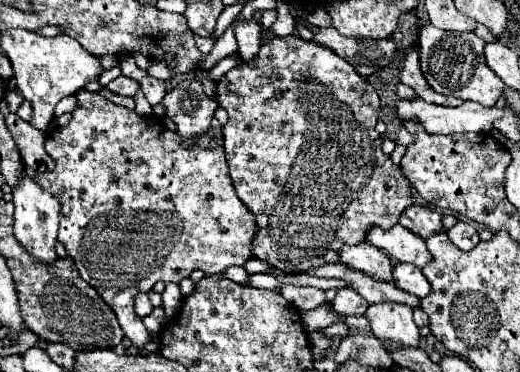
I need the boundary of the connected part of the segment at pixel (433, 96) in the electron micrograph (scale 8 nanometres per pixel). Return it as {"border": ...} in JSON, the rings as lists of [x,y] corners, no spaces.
{"border":[[[413,51],[411,55],[407,55],[405,59],[405,67],[401,71],[401,81],[405,85],[409,85],[419,97],[423,97],[425,101],[429,103],[437,103],[437,105],[447,105],[447,107],[459,107],[463,103],[463,99],[457,99],[457,97],[447,97],[447,95],[441,95],[437,91],[433,91],[425,79],[423,79],[423,73],[419,71],[419,59],[417,59],[417,51]]]}

